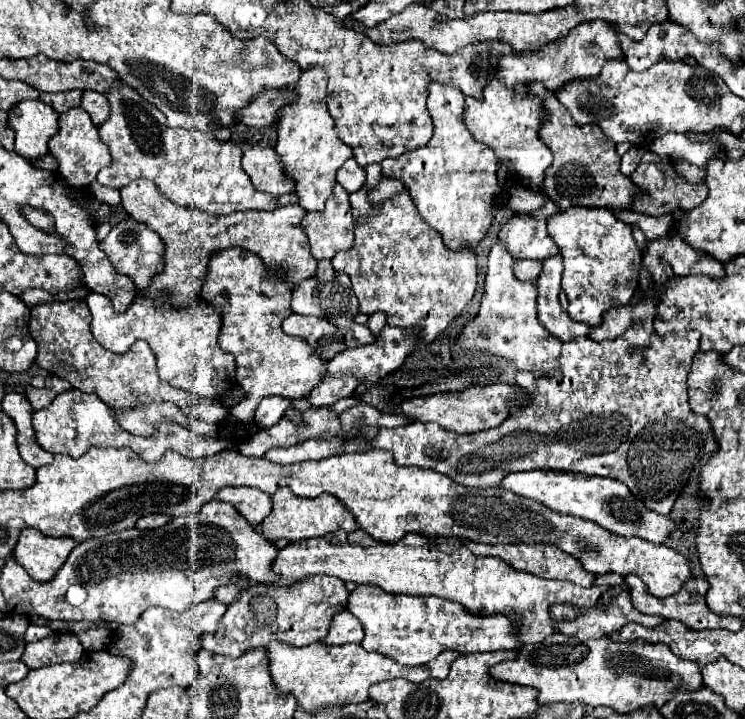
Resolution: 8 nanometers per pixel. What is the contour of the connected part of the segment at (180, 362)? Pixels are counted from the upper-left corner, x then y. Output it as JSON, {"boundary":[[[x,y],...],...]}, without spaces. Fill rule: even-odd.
{"boundary":[[[90,293],[86,297],[86,303],[92,313],[92,335],[104,349],[124,353],[132,347],[132,343],[144,339],[156,353],[158,375],[162,381],[168,381],[178,389],[214,399],[220,399],[222,393],[234,385],[236,365],[232,355],[222,351],[218,345],[220,315],[218,311],[214,311],[214,307],[210,309],[208,303],[200,303],[192,309],[174,311],[168,307],[156,307],[148,299],[136,295],[132,305],[122,315],[114,313],[110,299],[98,293]]]}

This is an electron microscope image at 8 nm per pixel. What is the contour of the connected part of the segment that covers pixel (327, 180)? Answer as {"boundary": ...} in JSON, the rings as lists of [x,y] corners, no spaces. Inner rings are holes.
{"boundary":[[[316,65],[302,71],[298,83],[288,85],[286,91],[294,93],[294,101],[284,103],[278,111],[276,131],[276,151],[284,163],[286,173],[296,179],[296,195],[298,203],[306,211],[322,211],[326,199],[334,193],[336,171],[344,165],[346,159],[352,157],[352,151],[346,143],[342,143],[336,135],[334,119],[326,107],[326,69]]]}

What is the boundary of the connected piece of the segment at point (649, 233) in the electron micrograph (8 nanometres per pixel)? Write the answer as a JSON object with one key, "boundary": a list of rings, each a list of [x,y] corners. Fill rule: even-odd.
{"boundary":[[[622,209],[616,213],[616,217],[628,225],[638,225],[642,229],[642,233],[646,235],[646,239],[656,239],[666,235],[672,229],[672,217],[664,215],[664,217],[648,217],[648,215],[634,215],[630,209]]]}

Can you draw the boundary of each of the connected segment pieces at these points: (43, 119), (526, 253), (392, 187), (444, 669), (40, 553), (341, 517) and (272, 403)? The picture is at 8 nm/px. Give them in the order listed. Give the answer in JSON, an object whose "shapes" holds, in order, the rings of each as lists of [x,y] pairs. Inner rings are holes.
{"shapes":[[[[38,99],[22,101],[10,109],[8,125],[16,133],[14,151],[36,161],[48,153],[48,141],[58,133],[58,113]]],[[[548,201],[540,211],[514,215],[498,233],[498,239],[506,245],[508,253],[520,259],[546,259],[558,253],[556,243],[546,233],[546,219],[558,213],[558,207]]],[[[382,179],[380,181],[380,185],[378,187],[374,187],[374,191],[370,191],[370,201],[376,205],[376,207],[380,207],[380,203],[384,201],[384,199],[388,199],[390,195],[396,195],[398,191],[406,191],[406,187],[402,185],[402,183],[398,183],[396,179]]],[[[442,651],[436,659],[432,659],[428,663],[430,667],[430,675],[432,677],[438,677],[438,679],[444,679],[448,675],[448,669],[452,667],[452,663],[458,659],[460,655],[456,651]]],[[[22,529],[12,557],[30,573],[34,581],[48,581],[64,565],[76,545],[78,543],[74,539],[54,539],[36,529]]],[[[282,487],[272,495],[272,501],[274,501],[272,513],[262,521],[262,535],[266,539],[302,541],[310,537],[324,537],[326,533],[332,533],[336,529],[342,529],[348,533],[358,529],[354,519],[350,519],[350,513],[346,511],[346,507],[342,507],[342,503],[330,493],[322,493],[320,497],[314,497],[314,499],[304,499],[304,497],[296,497],[290,489]]],[[[266,397],[260,401],[258,409],[256,409],[256,417],[254,421],[258,423],[260,429],[272,427],[274,423],[278,423],[278,419],[282,419],[284,411],[292,407],[292,403],[288,399],[278,399],[278,397]]]]}

